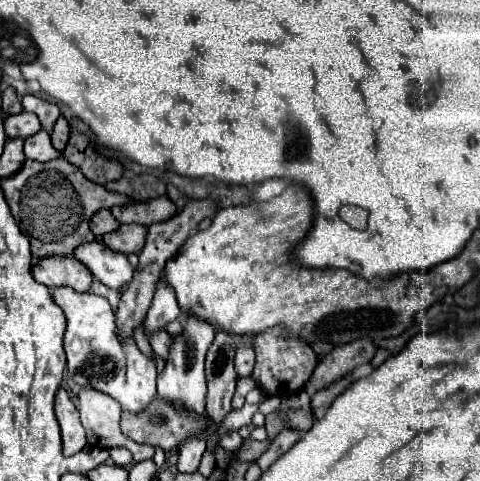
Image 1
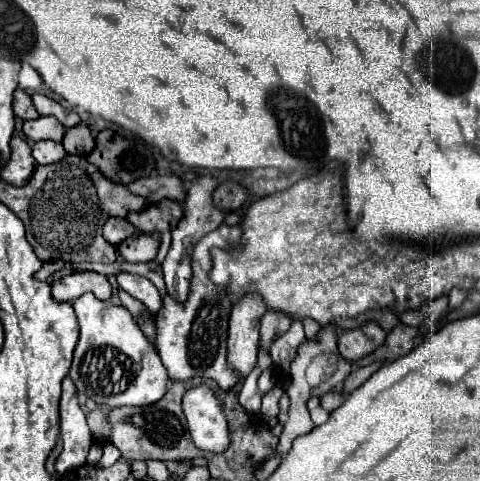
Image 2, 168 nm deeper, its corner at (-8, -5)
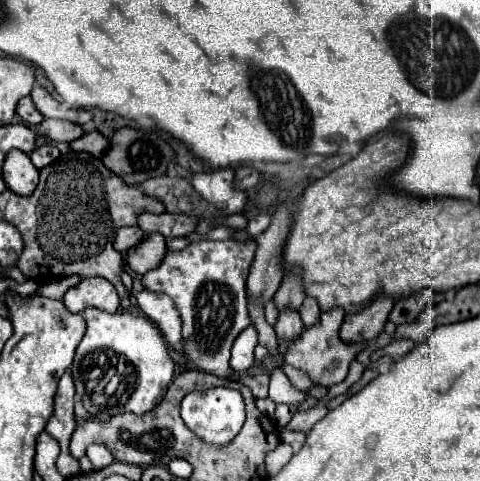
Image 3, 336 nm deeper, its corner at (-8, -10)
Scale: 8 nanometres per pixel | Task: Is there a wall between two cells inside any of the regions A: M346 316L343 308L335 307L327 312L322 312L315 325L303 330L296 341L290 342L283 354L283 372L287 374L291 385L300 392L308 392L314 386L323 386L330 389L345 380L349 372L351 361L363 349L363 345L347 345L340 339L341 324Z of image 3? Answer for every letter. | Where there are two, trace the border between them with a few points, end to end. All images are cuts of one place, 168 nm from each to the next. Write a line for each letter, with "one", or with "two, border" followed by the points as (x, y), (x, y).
A: two, border (284, 363), (286, 362), (301, 370), (313, 384)

